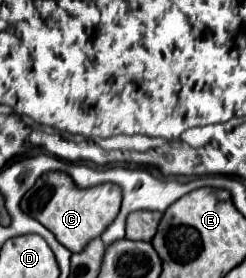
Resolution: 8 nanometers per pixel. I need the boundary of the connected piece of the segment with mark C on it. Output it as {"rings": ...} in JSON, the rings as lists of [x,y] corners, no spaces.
{"rings":[[[57,171],[41,175],[21,199],[21,209],[39,223],[43,223],[55,235],[55,239],[73,253],[83,251],[91,239],[99,237],[113,223],[119,213],[119,207],[121,189],[117,185],[103,183],[91,189],[79,189],[67,173]]]}

